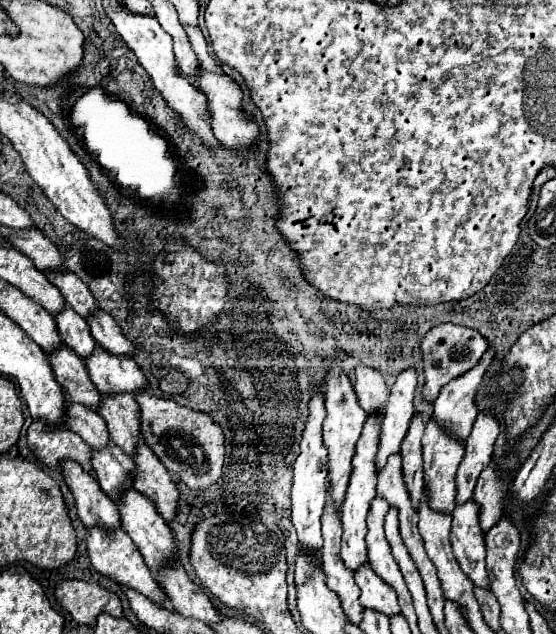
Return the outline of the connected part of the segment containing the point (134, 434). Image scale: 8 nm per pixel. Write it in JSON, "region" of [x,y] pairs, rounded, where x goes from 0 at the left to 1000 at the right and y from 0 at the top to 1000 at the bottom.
{"region":[[[241,620],[183,623],[183,639],[176,642],[176,651],[191,661],[198,692],[227,718],[245,718],[245,705],[255,689],[252,680],[255,655],[245,636],[245,623]]]}

